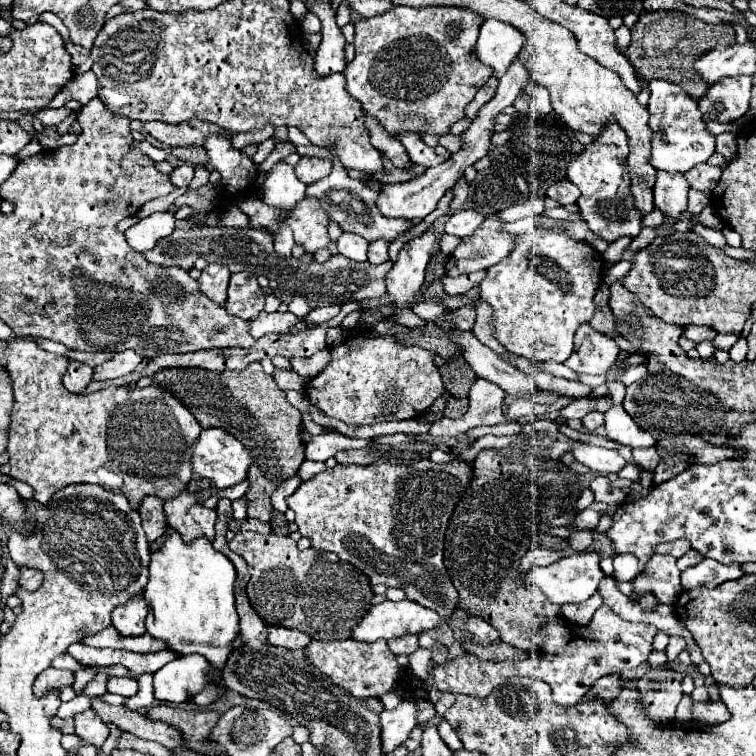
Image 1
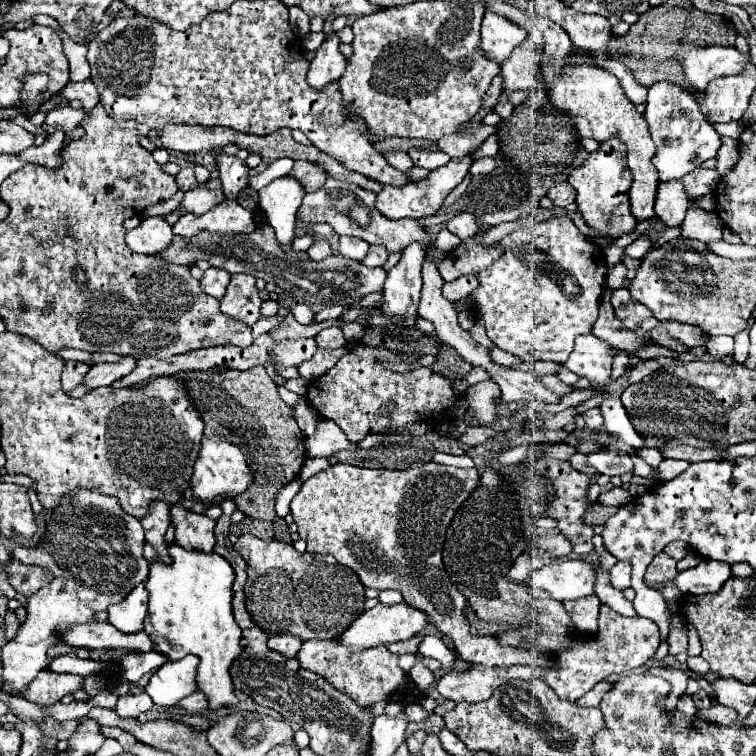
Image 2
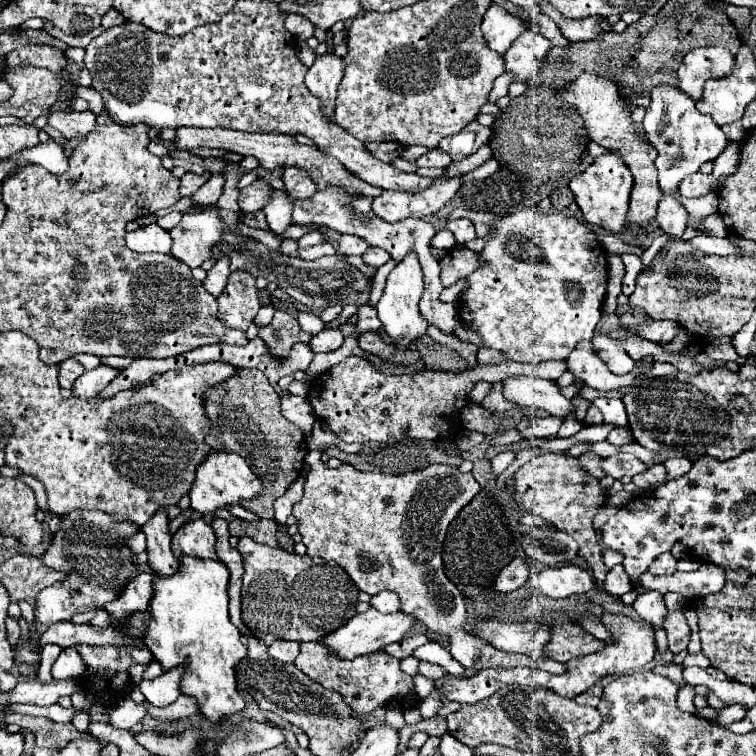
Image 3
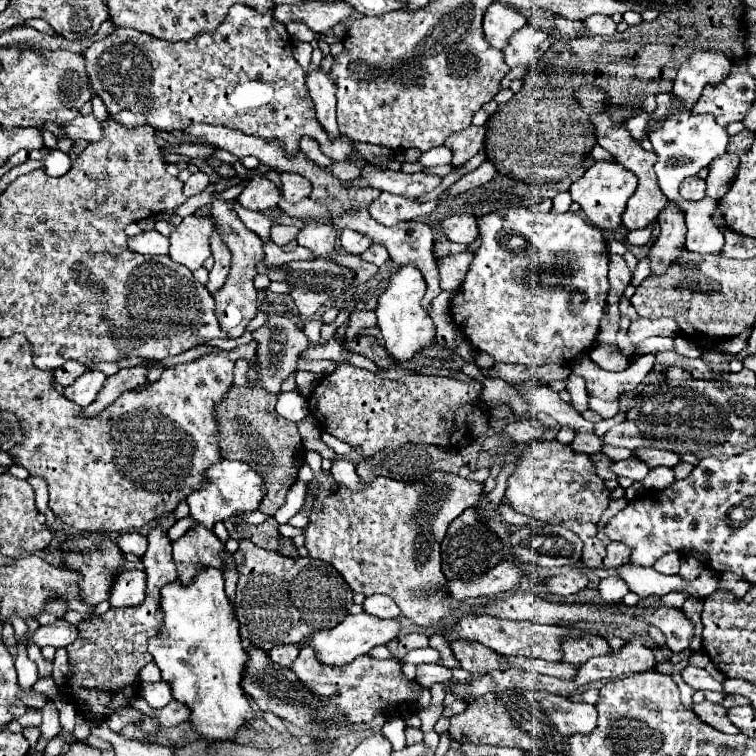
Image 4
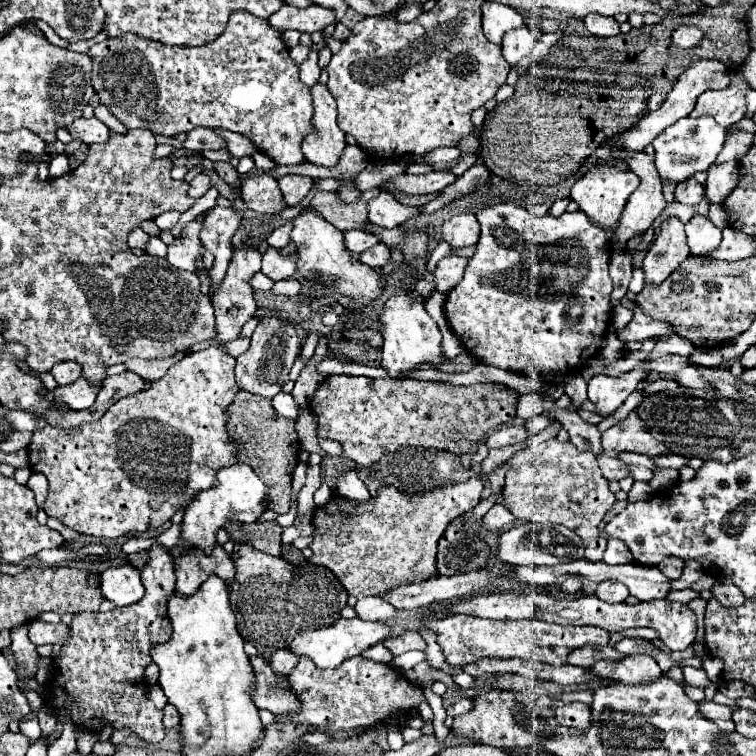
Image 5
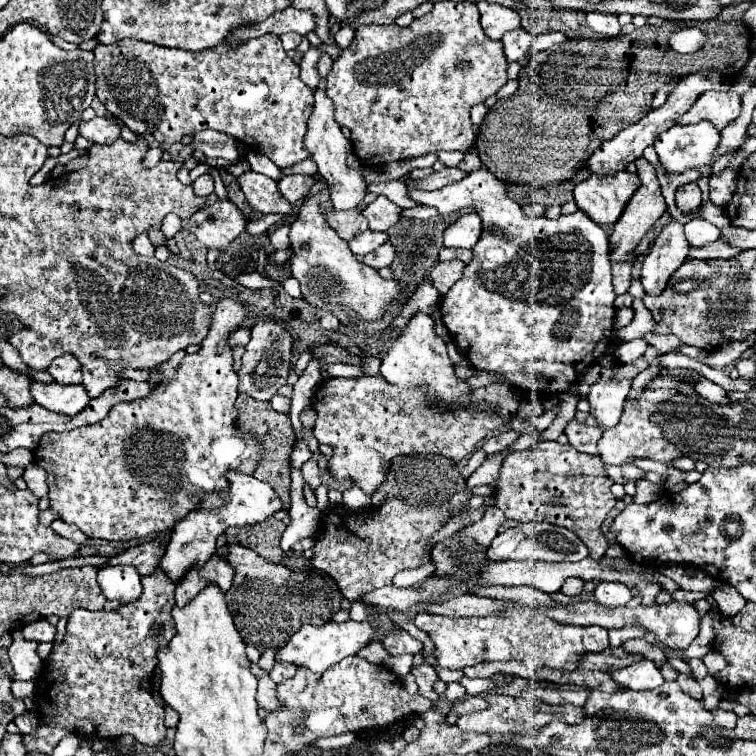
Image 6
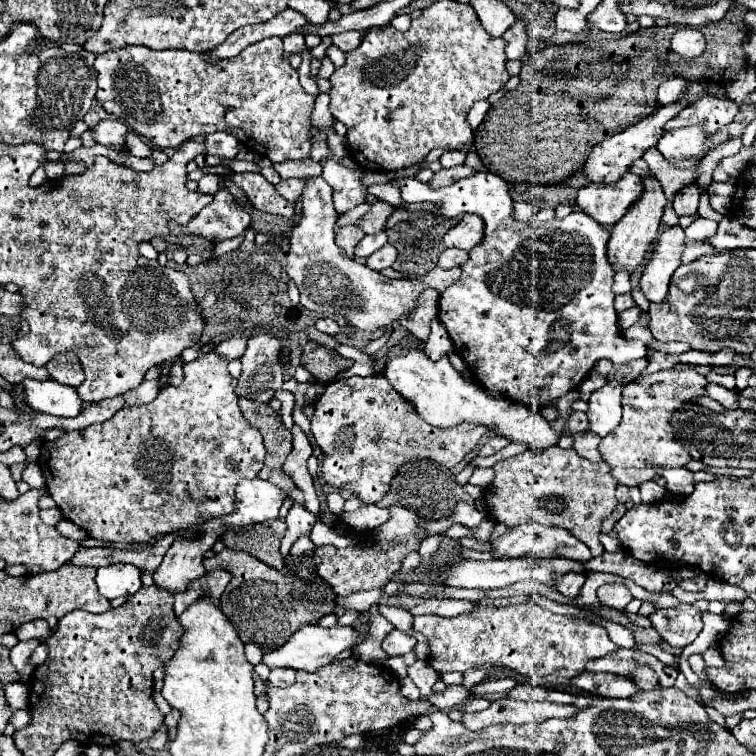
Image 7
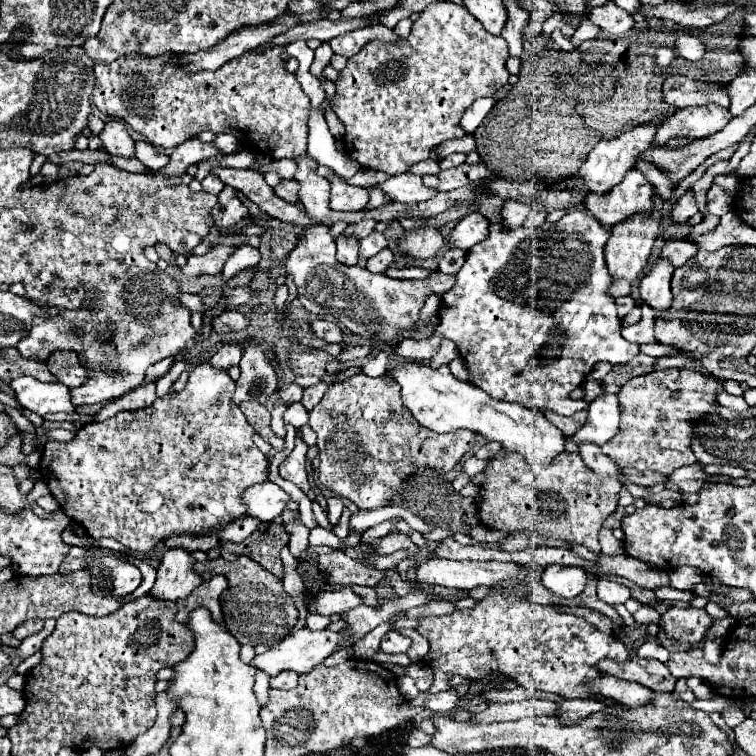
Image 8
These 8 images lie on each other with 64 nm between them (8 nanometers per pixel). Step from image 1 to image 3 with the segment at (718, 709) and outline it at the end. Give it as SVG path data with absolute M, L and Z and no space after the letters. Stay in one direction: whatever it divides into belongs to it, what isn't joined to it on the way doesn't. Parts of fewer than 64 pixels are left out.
M732 704L724 710L720 710L720 716L718 716L718 722L720 724L732 724L732 722L740 722L746 718L746 708L742 704Z

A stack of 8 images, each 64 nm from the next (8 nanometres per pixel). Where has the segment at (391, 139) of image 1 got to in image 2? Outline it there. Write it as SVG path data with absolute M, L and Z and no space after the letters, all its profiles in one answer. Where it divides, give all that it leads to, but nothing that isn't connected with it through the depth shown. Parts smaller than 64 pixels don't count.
M392 152L392 154L386 156L386 160L388 160L390 166L394 166L398 170L404 170L404 172L414 166L414 162L410 160L410 156L406 152Z

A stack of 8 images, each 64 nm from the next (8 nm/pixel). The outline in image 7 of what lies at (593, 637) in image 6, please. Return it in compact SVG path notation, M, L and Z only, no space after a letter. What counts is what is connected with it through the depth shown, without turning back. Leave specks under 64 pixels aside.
M486 604L470 614L454 618L414 616L414 630L428 638L428 662L438 674L504 666L528 676L528 682L546 682L548 688L570 686L570 680L586 670L588 660L602 658L618 650L602 626L586 620L574 620L572 616L560 616L534 604Z

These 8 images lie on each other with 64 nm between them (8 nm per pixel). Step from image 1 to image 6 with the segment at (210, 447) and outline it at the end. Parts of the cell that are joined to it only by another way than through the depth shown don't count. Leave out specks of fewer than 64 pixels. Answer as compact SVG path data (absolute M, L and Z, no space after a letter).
M230 470L228 498L230 498L230 502L222 504L220 494L206 494L200 510L190 512L178 526L174 526L174 532L172 532L170 544L166 548L166 554L160 560L162 572L174 584L178 584L182 580L182 576L186 576L188 570L202 568L210 560L210 556L216 550L216 538L226 528L264 522L266 518L274 516L282 508L282 502L280 502L278 494L274 492L274 488L270 484L264 484L264 482L260 482L260 480L256 480L254 476L248 476L248 474L238 474L234 470Z

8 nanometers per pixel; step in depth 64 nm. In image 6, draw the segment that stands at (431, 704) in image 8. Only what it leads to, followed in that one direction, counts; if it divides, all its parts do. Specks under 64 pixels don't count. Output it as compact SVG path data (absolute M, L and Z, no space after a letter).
M452 682L452 684L448 684L446 692L440 698L446 700L446 702L450 702L450 704L454 704L454 702L462 700L464 696L466 696L466 688L462 684L458 684L458 682Z

